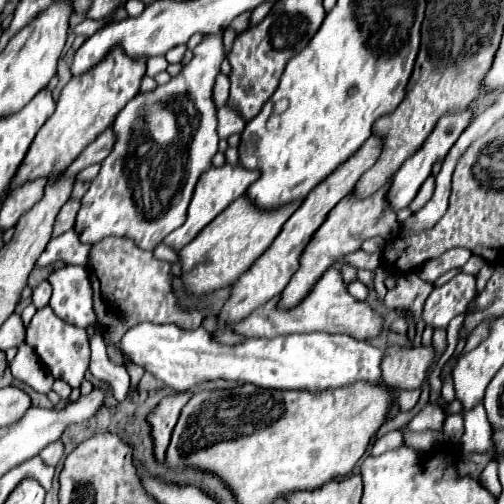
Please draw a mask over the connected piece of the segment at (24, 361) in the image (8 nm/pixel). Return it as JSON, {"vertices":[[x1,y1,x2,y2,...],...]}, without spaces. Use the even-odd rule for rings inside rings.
{"vertices":[[26,341,20,343,16,357,10,361,10,373,38,393,48,393,54,383,52,375,46,371,46,367,40,363,38,355]]}

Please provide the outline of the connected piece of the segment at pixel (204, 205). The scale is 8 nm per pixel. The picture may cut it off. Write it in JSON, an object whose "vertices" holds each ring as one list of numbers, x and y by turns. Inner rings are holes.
{"vertices":[[224,165,224,167,220,167,220,169,212,167,210,171,206,171,206,175,202,175,202,179,198,181,198,187,196,187,196,191,194,191,194,199,192,199,192,203,190,203,190,211,188,211,186,223,184,223,178,231,172,231,172,233,164,239,164,243,166,243,168,247,172,247,174,251,180,251,180,249,182,249,184,245,188,245,214,217,218,217,234,199,238,199,240,195,244,195,246,189,248,189,258,177,260,177,260,171,250,171,250,169,244,169,242,165,236,165,236,169,230,167,230,165]]}

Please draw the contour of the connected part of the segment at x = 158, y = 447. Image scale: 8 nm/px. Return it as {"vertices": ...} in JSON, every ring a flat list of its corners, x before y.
{"vertices":[[180,393,180,395,168,395,160,401,160,405,150,413,148,421,152,425,152,437,154,437,154,453,156,459,162,461,166,455,166,447,170,443,170,435,172,429,178,421,178,415,182,411,182,407,188,403,190,395,188,393]]}

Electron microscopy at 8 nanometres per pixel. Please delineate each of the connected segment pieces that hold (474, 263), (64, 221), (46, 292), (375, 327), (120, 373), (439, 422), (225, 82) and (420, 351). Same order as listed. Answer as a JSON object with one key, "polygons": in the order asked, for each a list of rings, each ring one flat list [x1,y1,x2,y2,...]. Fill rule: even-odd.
{"polygons":[[[472,255,467,263,460,269,460,272,462,271,464,273,476,276,485,263,486,261,484,261,484,259,482,259,481,257]],[[68,199,66,201,66,205,62,207,62,211,58,213,58,219,54,223,54,237,62,235,62,233,66,233,66,231,70,231,74,227,74,219,76,219,78,209,80,209,78,199]],[[42,281,42,283,34,289,34,293,32,293,32,305,34,305,36,309,42,309,42,307,48,305,48,301,50,301,50,283,48,283,48,281]],[[330,267,324,275,314,283,308,295,292,309,278,307,280,295,270,299,266,305,252,311,240,323,230,325,236,335,242,337,274,337,274,335,288,335,288,333,312,333,312,331,326,331,326,333,344,333,354,339,370,339,380,333,382,319,374,313,366,303,354,301,352,295,346,291,346,283,342,281,342,273,338,267]],[[95,326,95,333,90,340,90,363,88,371,108,383,112,387,112,393,116,397,116,401,126,401,128,393,130,393,130,377,128,371,122,365,116,365,110,361,108,353,106,353,106,345,102,339,99,327]],[[430,401,426,403,424,409,420,409,420,413,414,415,414,419,408,423,410,431,442,431,444,425,444,411,440,407,434,407]],[[219,73,214,84,213,97,217,108,227,103,230,92,230,81,227,75]],[[390,345,384,349,382,379,394,389,418,389,426,383,430,365,434,363,434,347,398,347]]]}

